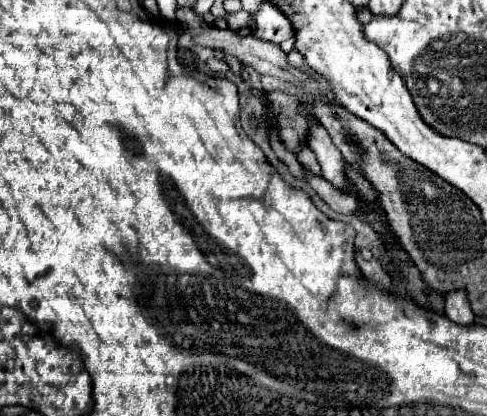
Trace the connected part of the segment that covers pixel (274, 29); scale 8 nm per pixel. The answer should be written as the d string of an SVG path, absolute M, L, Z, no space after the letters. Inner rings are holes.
M270 2L262 4L260 12L254 14L254 20L256 20L254 36L260 40L280 44L294 36L290 20L282 12L278 12L278 8L274 8L274 4Z

